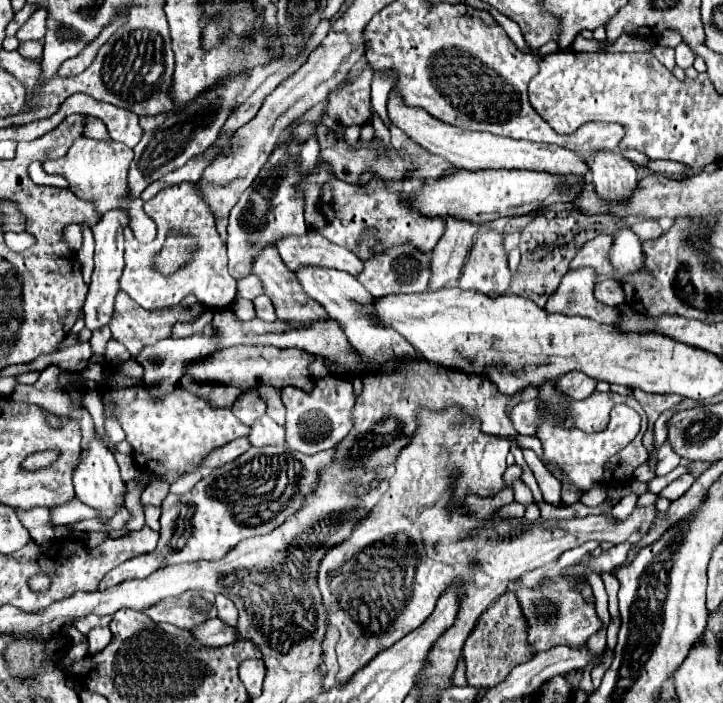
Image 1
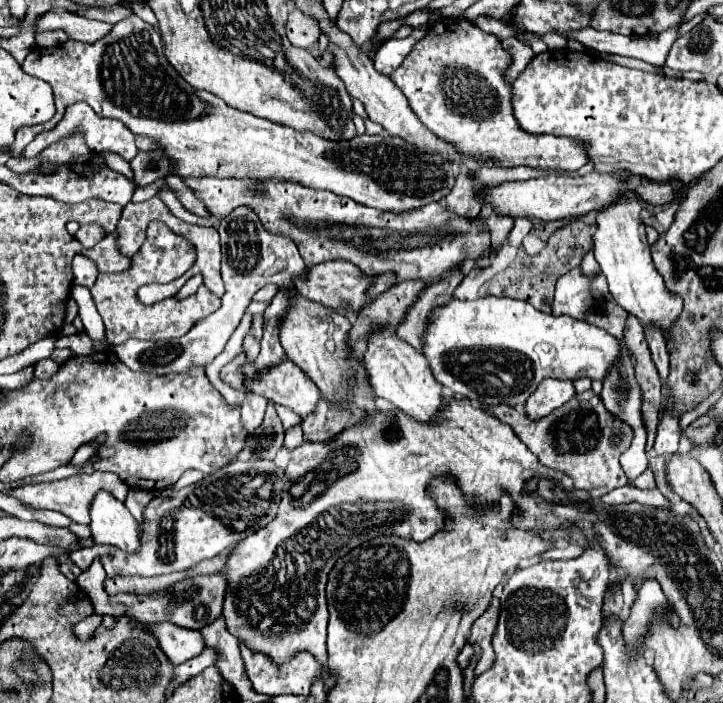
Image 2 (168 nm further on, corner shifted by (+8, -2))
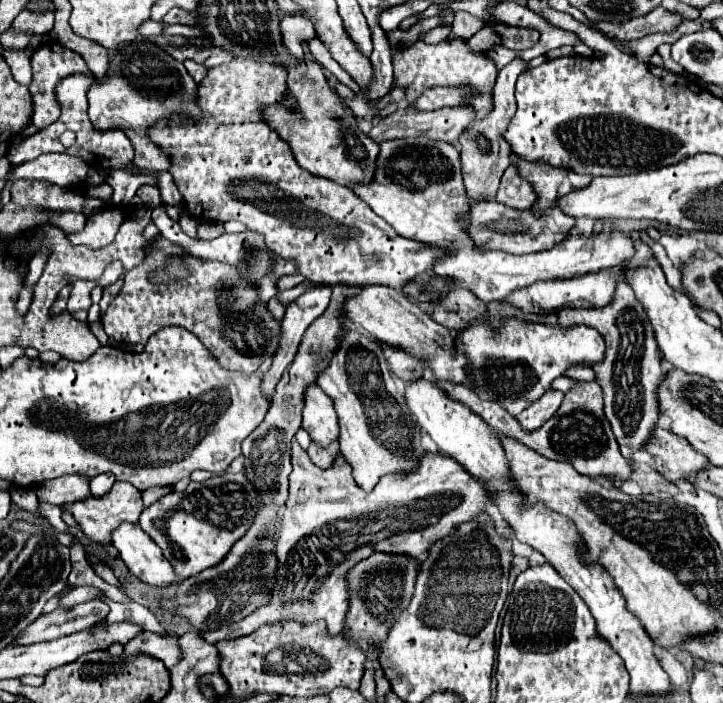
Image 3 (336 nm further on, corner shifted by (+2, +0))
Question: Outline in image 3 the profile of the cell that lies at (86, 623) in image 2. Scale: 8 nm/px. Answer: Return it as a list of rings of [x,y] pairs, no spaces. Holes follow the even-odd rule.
[[[100,595],[99,599],[103,600],[108,606],[110,606],[110,614],[108,614],[108,622],[124,622],[124,620],[132,620],[132,622],[142,622],[148,630],[156,632],[156,634],[166,634],[164,626],[156,620],[156,616],[136,604],[136,602],[112,602],[112,600],[106,598],[104,595]]]

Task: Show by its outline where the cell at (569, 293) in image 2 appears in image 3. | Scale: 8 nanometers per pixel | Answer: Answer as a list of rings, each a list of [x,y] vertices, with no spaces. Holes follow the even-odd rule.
[[[626,282],[618,286],[618,294],[614,294],[614,302],[610,302],[610,306],[598,310],[558,312],[558,326],[572,328],[578,324],[598,330],[604,338],[604,358],[590,368],[596,374],[596,382],[602,386],[604,414],[620,444],[620,452],[624,458],[630,458],[632,452],[642,448],[642,442],[646,442],[646,434],[650,434],[658,420],[654,394],[658,392],[658,382],[662,380],[662,352],[656,344],[654,330],[650,326],[644,306],[636,300],[634,290]]]

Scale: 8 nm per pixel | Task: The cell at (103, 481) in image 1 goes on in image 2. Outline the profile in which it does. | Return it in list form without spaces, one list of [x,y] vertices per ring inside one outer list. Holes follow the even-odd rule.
[[[98,490],[90,504],[90,530],[98,544],[114,544],[124,552],[136,552],[138,522],[132,518],[124,502],[114,498],[108,490]]]

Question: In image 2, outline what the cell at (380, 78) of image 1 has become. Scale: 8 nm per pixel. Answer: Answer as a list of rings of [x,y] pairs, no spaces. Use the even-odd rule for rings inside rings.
[[[428,24],[424,26],[418,26],[408,38],[404,40],[388,40],[380,46],[380,52],[376,52],[376,58],[374,58],[374,68],[384,74],[384,76],[390,76],[392,70],[398,68],[398,64],[404,60],[404,56],[412,50],[412,44],[424,36],[424,28],[428,28]]]

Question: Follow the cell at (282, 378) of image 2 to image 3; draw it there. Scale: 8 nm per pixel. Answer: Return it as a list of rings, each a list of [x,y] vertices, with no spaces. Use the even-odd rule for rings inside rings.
[[[316,384],[310,386],[310,390],[306,392],[302,428],[320,448],[328,448],[340,436],[340,426],[334,414],[334,406],[330,398]]]

